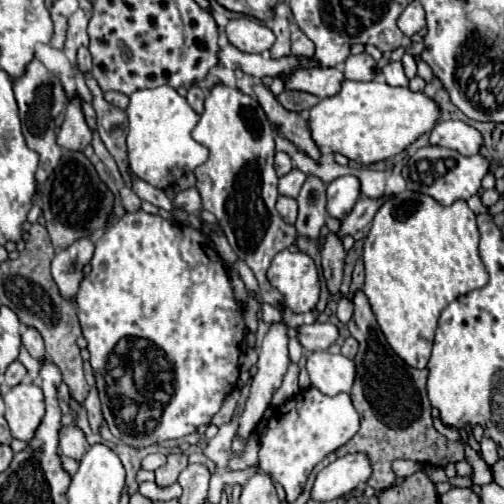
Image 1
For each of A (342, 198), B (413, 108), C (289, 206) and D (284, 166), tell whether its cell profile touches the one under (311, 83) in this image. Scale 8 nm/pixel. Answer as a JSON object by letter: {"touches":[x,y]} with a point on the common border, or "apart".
{"A":"apart","B":{"touches":[335,93]},"C":"apart","D":"apart"}

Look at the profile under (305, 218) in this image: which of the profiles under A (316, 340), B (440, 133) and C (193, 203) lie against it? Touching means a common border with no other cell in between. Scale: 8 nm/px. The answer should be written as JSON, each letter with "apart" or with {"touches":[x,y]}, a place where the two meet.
{"A":"apart","B":"apart","C":"apart"}

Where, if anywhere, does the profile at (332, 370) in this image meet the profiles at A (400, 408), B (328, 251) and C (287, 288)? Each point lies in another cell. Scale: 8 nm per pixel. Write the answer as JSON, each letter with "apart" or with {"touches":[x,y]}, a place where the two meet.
{"A":{"touches":[354,376]},"B":"apart","C":"apart"}

